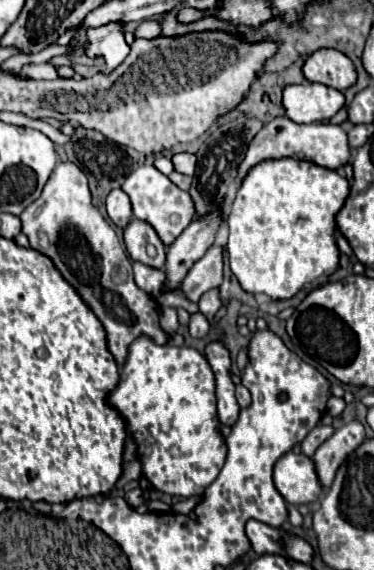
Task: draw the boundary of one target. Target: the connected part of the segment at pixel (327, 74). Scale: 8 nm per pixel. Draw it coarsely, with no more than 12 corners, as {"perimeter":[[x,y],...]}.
{"perimeter":[[317,49],[303,63],[303,77],[347,89],[357,73],[337,49]]}

